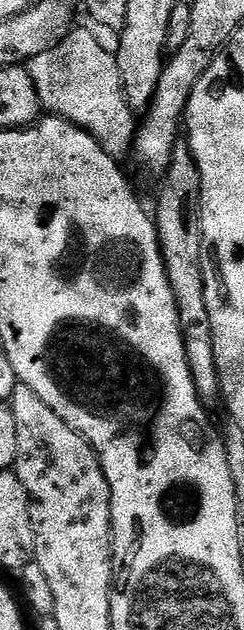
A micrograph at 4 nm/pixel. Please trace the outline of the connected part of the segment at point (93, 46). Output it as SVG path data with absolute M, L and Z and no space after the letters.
M71 29L64 36L66 51L51 49L41 51L36 58L30 60L28 70L32 81L36 85L38 102L46 107L51 116L66 119L76 126L82 127L104 149L104 153L111 155L113 159L125 160L125 155L131 154L134 145L134 132L136 130L136 115L130 110L130 104L126 102L126 95L122 92L122 78L118 68L118 56L113 50L106 51L106 47L90 31L77 31Z

